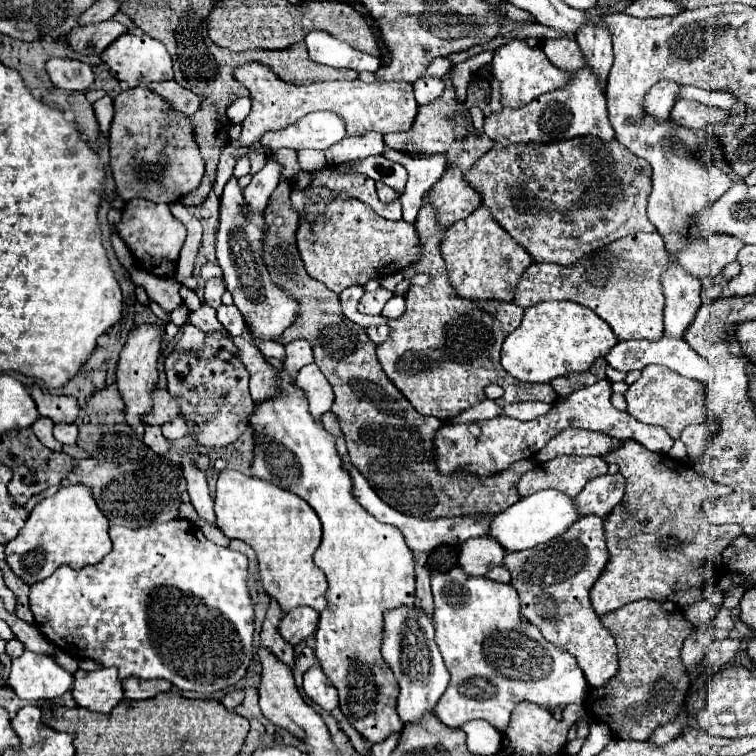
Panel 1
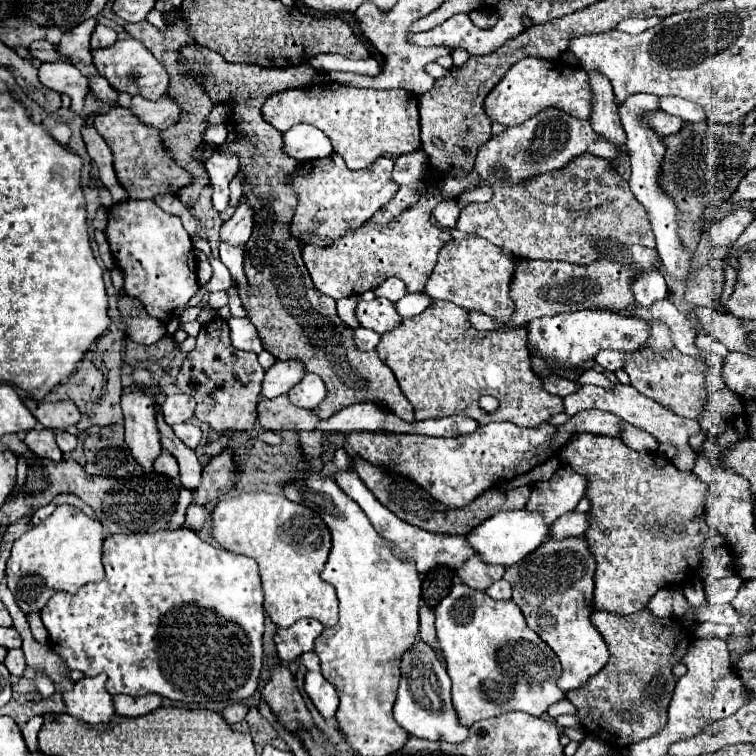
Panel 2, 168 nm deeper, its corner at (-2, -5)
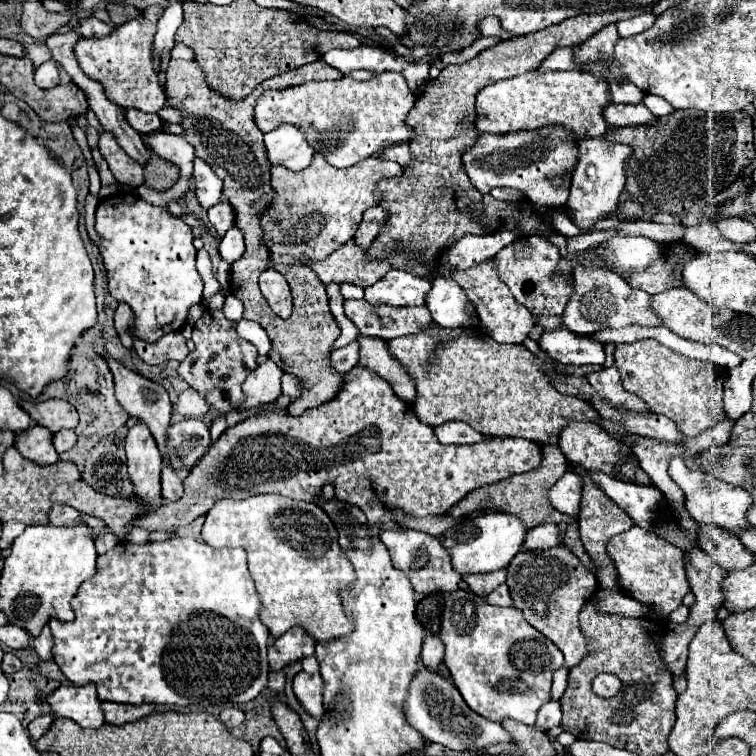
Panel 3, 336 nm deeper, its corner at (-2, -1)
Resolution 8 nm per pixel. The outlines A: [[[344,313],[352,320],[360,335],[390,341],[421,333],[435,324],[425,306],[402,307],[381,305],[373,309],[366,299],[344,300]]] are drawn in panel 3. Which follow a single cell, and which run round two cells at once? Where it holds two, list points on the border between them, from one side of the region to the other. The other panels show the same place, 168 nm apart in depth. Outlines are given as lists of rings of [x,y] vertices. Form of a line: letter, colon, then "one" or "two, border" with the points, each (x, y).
A: one

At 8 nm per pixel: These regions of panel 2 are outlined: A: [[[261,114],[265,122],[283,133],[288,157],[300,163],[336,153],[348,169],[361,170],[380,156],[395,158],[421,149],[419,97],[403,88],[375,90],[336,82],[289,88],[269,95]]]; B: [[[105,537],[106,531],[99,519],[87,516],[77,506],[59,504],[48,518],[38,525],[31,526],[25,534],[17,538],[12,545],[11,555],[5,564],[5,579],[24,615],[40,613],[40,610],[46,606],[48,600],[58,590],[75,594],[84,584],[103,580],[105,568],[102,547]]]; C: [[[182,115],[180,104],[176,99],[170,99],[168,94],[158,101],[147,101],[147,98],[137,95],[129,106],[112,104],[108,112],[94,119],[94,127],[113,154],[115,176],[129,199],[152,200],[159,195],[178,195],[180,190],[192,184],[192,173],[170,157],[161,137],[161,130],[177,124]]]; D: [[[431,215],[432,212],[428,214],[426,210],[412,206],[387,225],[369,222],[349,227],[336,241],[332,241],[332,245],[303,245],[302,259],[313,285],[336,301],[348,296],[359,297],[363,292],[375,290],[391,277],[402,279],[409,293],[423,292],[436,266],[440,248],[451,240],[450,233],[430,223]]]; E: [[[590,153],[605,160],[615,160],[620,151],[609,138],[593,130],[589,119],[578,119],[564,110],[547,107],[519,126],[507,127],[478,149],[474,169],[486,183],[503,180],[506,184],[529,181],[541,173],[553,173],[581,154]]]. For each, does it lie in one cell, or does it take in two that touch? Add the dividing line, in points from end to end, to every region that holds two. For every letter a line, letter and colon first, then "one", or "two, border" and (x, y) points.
A: two, border (283, 133), (295, 123), (301, 121), (312, 123), (330, 140), (333, 152)
B: one
C: two, border (129, 105), (131, 111), (141, 121), (147, 125), (153, 125), (160, 131)
D: one
E: one

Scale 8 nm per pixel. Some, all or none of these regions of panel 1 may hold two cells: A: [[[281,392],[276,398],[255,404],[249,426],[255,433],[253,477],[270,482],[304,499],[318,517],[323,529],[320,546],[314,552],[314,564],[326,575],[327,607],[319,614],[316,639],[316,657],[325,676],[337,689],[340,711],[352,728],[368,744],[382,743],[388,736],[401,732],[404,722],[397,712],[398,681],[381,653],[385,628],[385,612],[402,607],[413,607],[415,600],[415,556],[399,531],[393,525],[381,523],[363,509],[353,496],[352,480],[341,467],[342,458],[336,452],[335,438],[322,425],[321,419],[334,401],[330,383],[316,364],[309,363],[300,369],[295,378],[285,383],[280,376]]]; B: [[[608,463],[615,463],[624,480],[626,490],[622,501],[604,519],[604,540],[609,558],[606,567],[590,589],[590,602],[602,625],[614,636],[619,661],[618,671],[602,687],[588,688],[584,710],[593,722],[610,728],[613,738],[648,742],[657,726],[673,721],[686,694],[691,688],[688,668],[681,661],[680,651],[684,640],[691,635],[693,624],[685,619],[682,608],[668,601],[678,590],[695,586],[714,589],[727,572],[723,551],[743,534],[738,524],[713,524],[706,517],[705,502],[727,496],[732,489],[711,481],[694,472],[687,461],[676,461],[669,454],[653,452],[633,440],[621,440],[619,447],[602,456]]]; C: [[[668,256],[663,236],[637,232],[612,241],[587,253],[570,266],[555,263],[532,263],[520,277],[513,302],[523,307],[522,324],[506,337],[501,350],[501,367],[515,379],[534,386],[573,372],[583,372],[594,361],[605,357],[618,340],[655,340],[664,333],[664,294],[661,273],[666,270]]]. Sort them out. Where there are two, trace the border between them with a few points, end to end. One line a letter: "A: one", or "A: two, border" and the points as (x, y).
A: two, border (291, 379), (306, 399), (306, 407), (309, 414), (315, 420), (320, 421)
B: two, border (667, 600), (639, 598), (600, 616)
C: two, border (525, 309), (543, 300), (572, 300), (593, 310), (619, 339)

